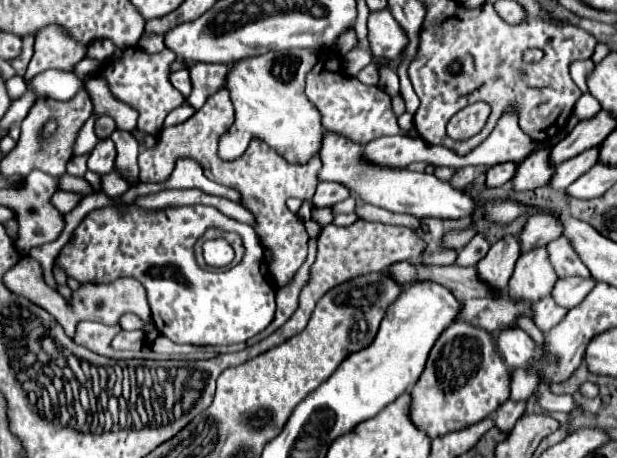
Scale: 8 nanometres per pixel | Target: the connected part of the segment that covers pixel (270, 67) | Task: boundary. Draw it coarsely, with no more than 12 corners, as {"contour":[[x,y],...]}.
{"contour":[[274,50],[234,64],[236,110],[218,154],[260,138],[292,164],[326,130],[304,94],[318,50]]}

